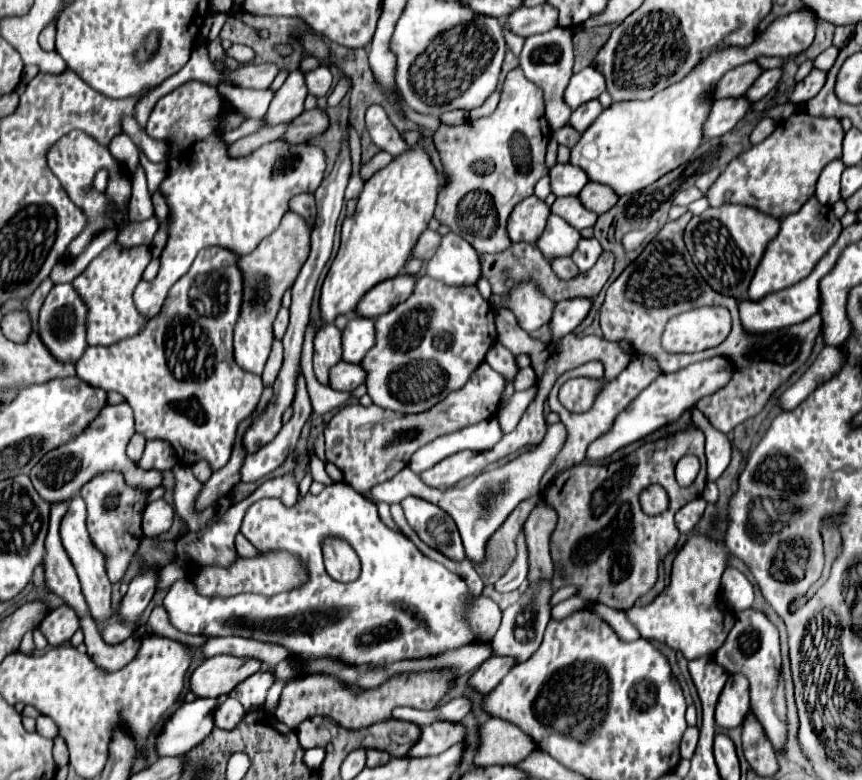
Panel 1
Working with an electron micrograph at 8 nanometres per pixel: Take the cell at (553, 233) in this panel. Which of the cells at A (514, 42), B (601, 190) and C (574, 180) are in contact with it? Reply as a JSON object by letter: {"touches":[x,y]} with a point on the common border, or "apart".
{"A":"apart","B":"apart","C":"apart"}

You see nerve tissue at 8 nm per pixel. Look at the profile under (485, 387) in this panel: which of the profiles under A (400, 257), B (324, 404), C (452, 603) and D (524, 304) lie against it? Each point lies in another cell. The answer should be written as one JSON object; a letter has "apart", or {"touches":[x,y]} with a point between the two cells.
{"A":"apart","B":{"touches":[340,408]},"C":{"touches":[353,488]},"D":"apart"}

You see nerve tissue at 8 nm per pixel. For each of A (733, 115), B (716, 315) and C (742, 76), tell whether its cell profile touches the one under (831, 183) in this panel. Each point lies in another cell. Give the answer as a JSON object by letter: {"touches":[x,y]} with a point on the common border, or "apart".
{"A":"apart","B":"apart","C":"apart"}

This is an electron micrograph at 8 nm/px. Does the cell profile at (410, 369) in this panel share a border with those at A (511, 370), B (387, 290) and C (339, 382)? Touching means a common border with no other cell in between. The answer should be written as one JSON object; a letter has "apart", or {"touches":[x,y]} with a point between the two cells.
{"A":{"touches":[488,350]},"B":{"touches":[401,301]},"C":{"touches":[364,371]}}

